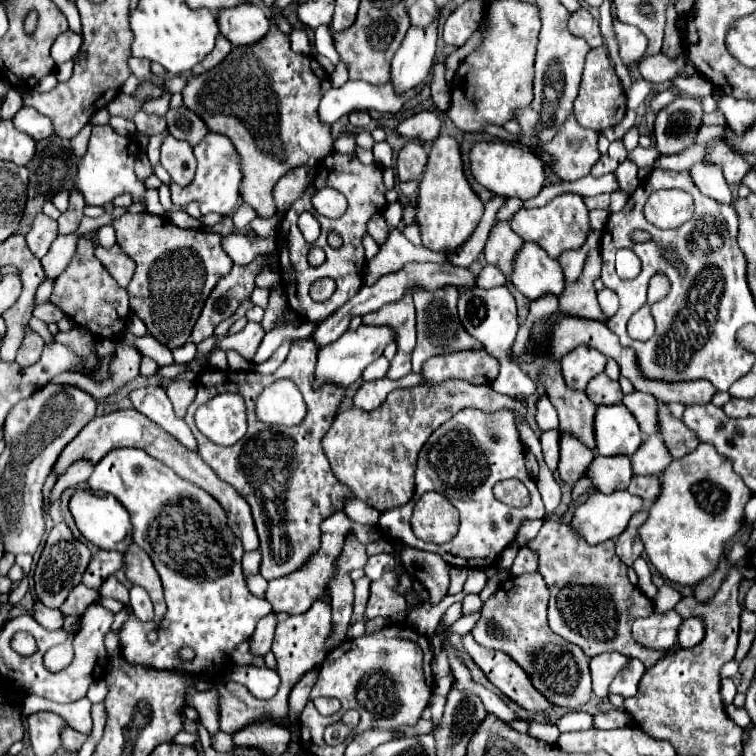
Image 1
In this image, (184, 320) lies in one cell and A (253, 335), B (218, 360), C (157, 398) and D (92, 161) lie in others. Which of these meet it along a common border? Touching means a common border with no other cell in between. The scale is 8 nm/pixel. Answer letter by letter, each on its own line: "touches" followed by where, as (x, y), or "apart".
A: apart
B: apart
C: apart
D: touches (155, 213)

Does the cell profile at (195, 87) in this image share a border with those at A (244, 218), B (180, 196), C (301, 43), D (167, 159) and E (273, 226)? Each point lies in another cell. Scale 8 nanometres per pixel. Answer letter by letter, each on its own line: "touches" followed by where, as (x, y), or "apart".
A: touches (250, 207)
B: touches (236, 153)
C: touches (294, 50)
D: apart
E: touches (266, 217)

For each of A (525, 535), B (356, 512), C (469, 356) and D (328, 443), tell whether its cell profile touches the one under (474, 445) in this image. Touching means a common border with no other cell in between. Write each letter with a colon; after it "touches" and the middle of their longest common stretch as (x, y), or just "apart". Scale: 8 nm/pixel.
A: touches (522, 520)
B: touches (378, 519)
C: apart
D: touches (430, 436)

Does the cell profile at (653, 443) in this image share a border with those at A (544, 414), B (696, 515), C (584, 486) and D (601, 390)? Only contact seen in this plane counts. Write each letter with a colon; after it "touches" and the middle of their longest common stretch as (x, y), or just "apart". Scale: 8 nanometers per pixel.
A: apart
B: touches (666, 466)
C: apart
D: apart

